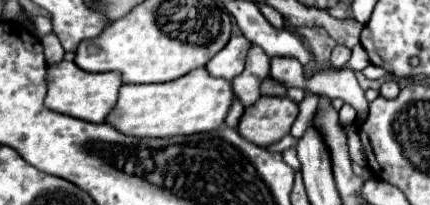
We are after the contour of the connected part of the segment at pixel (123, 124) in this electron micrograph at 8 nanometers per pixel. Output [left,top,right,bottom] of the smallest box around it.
[107,68,233,138]

